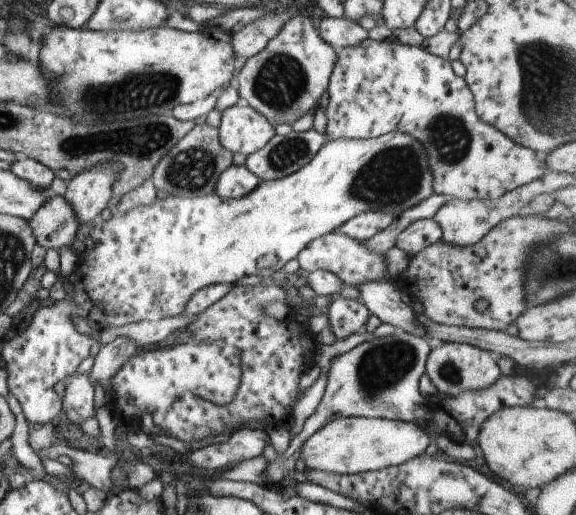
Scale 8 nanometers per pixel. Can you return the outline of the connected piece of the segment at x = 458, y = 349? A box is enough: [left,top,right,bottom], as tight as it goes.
[426,342,502,396]

